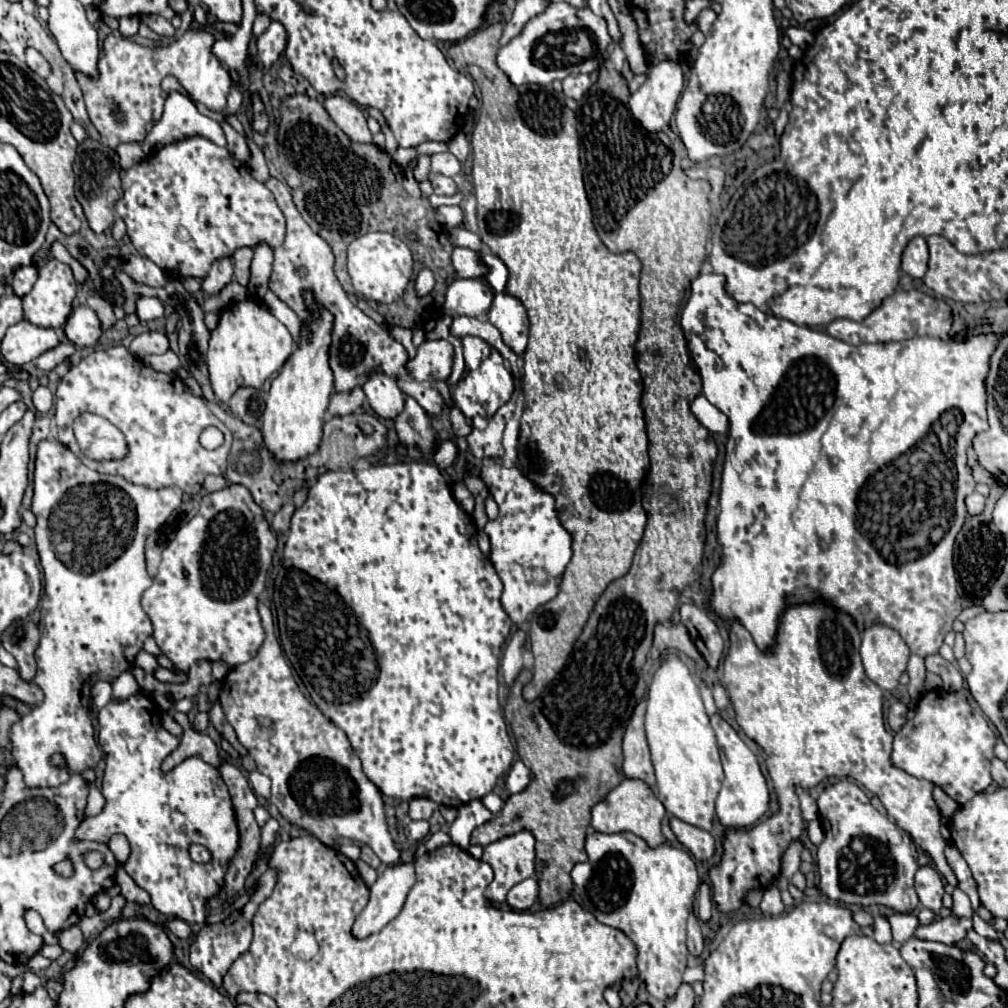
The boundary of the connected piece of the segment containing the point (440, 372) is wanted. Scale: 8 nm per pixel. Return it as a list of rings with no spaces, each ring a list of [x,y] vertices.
[[[425,340],[417,356],[407,362],[415,380],[449,380],[453,370],[453,346],[447,340]]]

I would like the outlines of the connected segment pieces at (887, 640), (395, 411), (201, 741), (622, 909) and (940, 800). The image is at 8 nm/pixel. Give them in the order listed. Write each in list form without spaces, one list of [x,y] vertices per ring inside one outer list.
[[[875,624],[863,632],[861,658],[865,674],[883,690],[895,690],[901,674],[907,668],[911,652],[901,636],[881,624]]]
[[[371,374],[363,392],[375,414],[383,420],[395,420],[405,408],[405,394],[391,376]]]
[[[175,712],[173,718],[183,726],[185,732],[183,732],[183,736],[181,736],[179,748],[177,748],[175,752],[171,752],[171,754],[163,760],[163,764],[161,764],[163,772],[173,770],[177,764],[181,764],[185,758],[191,758],[191,756],[199,756],[199,758],[205,760],[207,764],[211,764],[211,766],[215,766],[215,768],[221,768],[221,754],[219,754],[217,744],[215,744],[207,734],[193,730],[191,722],[187,720],[187,714]]]
[[[591,830],[585,840],[587,862],[579,862],[571,878],[575,882],[575,900],[579,900],[595,918],[607,926],[623,930],[637,946],[637,966],[639,976],[647,986],[647,992],[659,1000],[669,1000],[675,996],[677,988],[681,986],[681,976],[687,964],[687,948],[685,948],[685,926],[689,912],[695,904],[695,896],[699,890],[699,872],[695,866],[693,856],[671,844],[659,844],[651,848],[643,838],[631,832],[619,834],[603,834]]]
[[[935,786],[935,790],[933,790],[933,796],[935,796],[935,802],[937,802],[941,814],[947,816],[947,818],[951,818],[953,812],[959,808],[959,804],[957,804],[953,798],[949,798],[949,796],[947,796],[941,788],[937,788],[937,786]]]

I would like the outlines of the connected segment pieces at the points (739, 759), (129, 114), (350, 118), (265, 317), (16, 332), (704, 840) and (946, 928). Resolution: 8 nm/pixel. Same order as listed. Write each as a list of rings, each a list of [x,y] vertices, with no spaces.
[[[719,714],[711,716],[711,726],[717,734],[717,744],[719,744],[719,750],[721,750],[721,762],[723,762],[723,768],[725,768],[723,788],[721,788],[719,798],[715,802],[717,816],[719,816],[721,824],[727,826],[727,828],[751,826],[769,810],[769,788],[767,788],[767,782],[761,774],[757,756],[739,738],[735,728],[727,720],[723,720]]]
[[[201,28],[187,30],[179,40],[173,40],[167,46],[141,46],[125,36],[109,34],[103,42],[103,52],[97,64],[99,74],[87,76],[83,72],[75,72],[83,90],[89,118],[99,130],[103,142],[115,150],[123,142],[145,140],[153,124],[163,114],[165,92],[161,88],[161,80],[167,74],[179,80],[193,102],[205,104],[211,112],[221,112],[227,106],[227,96],[233,82],[229,78],[227,66],[223,66],[211,54],[213,42],[215,36]]]
[[[331,96],[325,100],[325,110],[353,142],[371,142],[373,134],[367,128],[367,116],[353,100],[345,96]]]
[[[245,300],[223,310],[219,326],[211,332],[207,366],[213,392],[221,404],[229,402],[237,388],[261,388],[291,356],[293,340],[289,330],[259,302]]]
[[[21,320],[7,328],[5,338],[1,340],[1,356],[13,366],[23,366],[25,362],[35,360],[57,344],[59,338],[53,328],[41,328],[27,320]]]
[[[675,816],[669,818],[669,826],[675,832],[677,840],[697,858],[697,860],[709,860],[715,854],[715,842],[713,836],[697,826],[691,826]]]
[[[947,916],[939,922],[931,922],[925,926],[919,926],[915,930],[915,936],[921,940],[935,940],[943,944],[957,944],[961,942],[967,932],[973,928],[971,918],[957,918],[957,916]]]

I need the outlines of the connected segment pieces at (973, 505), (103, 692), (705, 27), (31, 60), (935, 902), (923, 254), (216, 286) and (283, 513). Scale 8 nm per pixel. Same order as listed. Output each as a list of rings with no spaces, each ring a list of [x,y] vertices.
[[[973,492],[971,496],[967,496],[965,504],[967,504],[967,512],[969,512],[969,516],[979,516],[979,514],[985,510],[985,496]]]
[[[97,682],[91,690],[91,698],[93,698],[93,706],[103,708],[109,700],[111,700],[111,684],[107,682]]]
[[[705,8],[705,10],[701,10],[699,12],[699,16],[697,16],[697,28],[703,32],[703,34],[707,34],[709,30],[711,30],[711,24],[715,22],[715,12],[711,10],[711,8]]]
[[[27,48],[25,50],[25,56],[27,56],[27,66],[37,72],[39,76],[47,78],[51,74],[51,66],[47,64],[47,60],[41,56],[41,52],[37,52],[35,48]]]
[[[921,866],[915,874],[915,890],[919,894],[919,902],[923,908],[929,908],[933,912],[939,912],[943,908],[941,898],[943,898],[943,880],[937,870],[931,866]]]
[[[917,236],[913,238],[901,258],[901,270],[913,278],[923,278],[927,272],[927,262],[929,262],[929,248],[925,238]]]
[[[217,260],[211,268],[211,272],[203,278],[201,290],[211,296],[219,296],[221,290],[233,280],[233,264],[231,260]]]
[[[289,502],[289,504],[285,504],[277,514],[275,514],[275,518],[273,518],[273,522],[271,522],[271,526],[273,526],[273,530],[275,532],[287,532],[289,530],[289,518],[293,516],[293,512],[295,512],[295,506]]]

